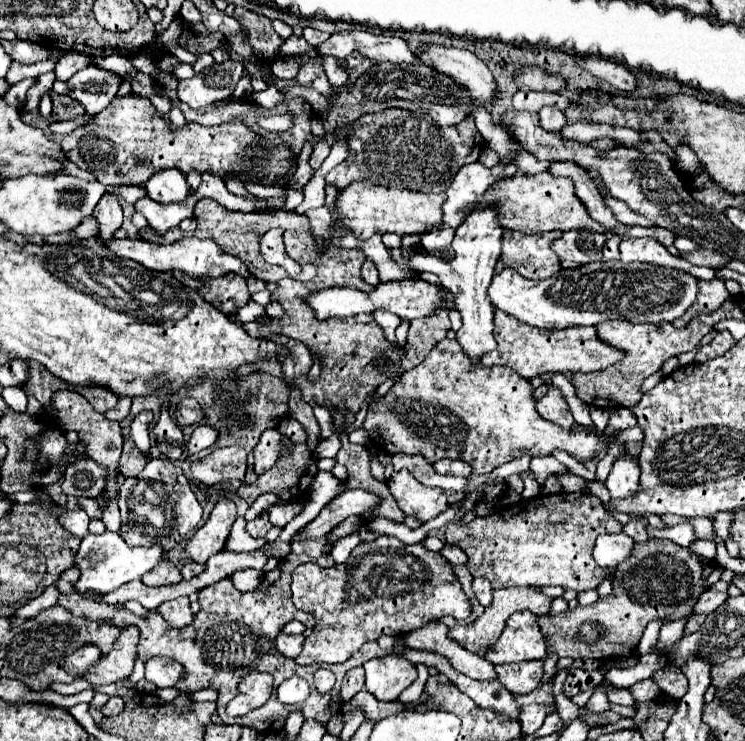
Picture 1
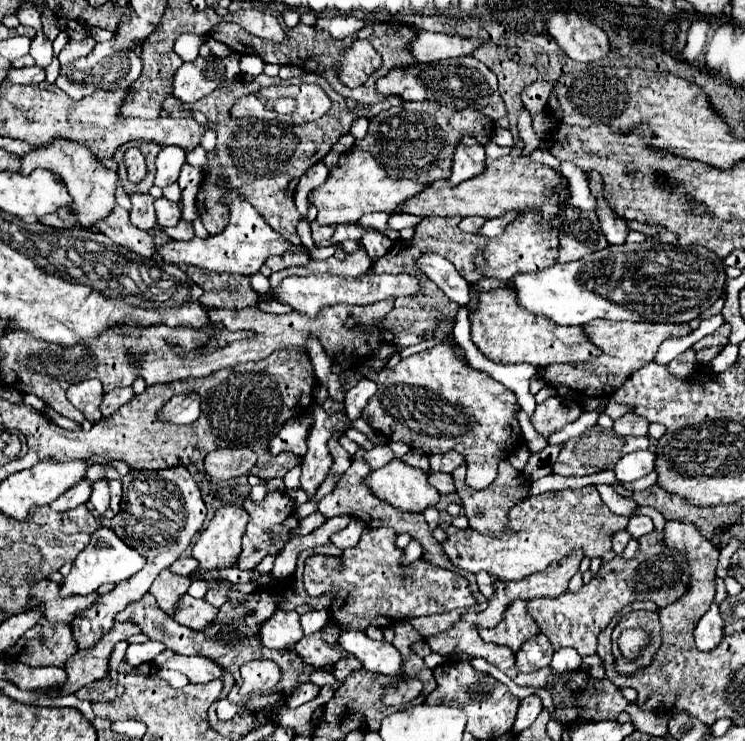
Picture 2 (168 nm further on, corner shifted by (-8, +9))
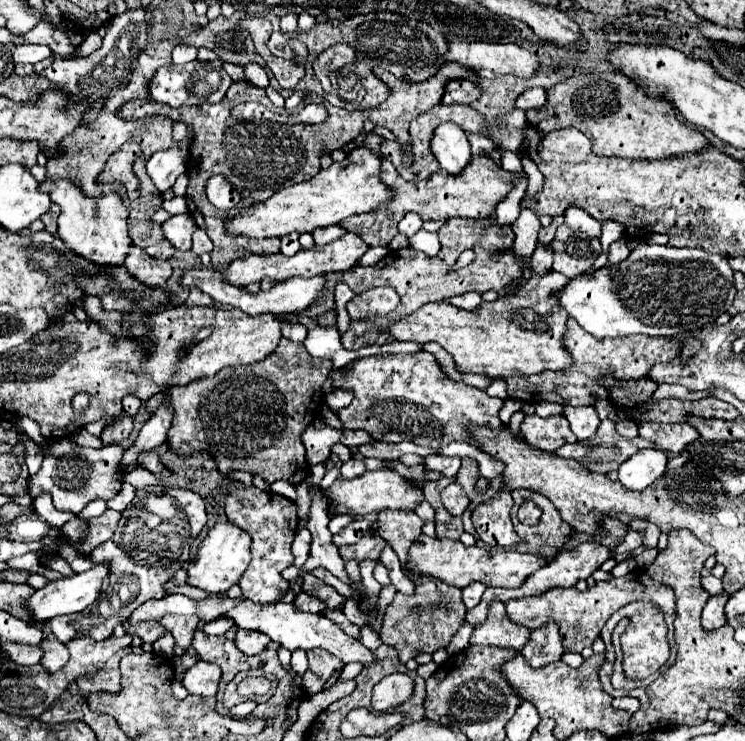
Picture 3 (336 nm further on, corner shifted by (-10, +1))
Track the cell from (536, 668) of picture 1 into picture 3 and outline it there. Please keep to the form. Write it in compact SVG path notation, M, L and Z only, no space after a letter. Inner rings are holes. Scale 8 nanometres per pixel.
M544 623L542 627L534 629L530 633L530 641L524 645L524 649L520 653L534 669L546 667L548 663L554 663L554 661L560 661L564 647L562 647L562 639L558 633L558 625Z

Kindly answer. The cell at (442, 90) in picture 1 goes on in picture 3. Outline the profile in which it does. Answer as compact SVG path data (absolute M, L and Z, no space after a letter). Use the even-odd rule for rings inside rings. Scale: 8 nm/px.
M450 81L446 87L446 95L442 99L442 105L470 105L474 99L478 99L480 87L472 81Z

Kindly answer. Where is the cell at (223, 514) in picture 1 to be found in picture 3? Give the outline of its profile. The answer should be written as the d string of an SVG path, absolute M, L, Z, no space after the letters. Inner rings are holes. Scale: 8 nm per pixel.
M228 521L218 523L208 531L196 559L190 563L186 583L208 593L226 593L232 585L240 581L248 563L250 563L250 535L246 535L240 527L234 527Z

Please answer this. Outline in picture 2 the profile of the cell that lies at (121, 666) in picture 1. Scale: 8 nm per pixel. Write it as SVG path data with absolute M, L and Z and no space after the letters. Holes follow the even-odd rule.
M114 623L112 631L104 635L104 639L100 639L96 647L84 651L84 655L76 653L64 667L64 671L68 673L68 683L64 683L62 693L76 693L84 685L104 679L110 673L108 663L114 645L134 633L140 633L140 627L136 623Z

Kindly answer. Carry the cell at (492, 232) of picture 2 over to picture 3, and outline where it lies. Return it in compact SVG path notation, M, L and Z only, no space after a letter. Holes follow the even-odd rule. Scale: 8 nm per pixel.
M522 209L520 217L512 223L515 233L515 254L530 257L536 249L536 237L540 229L538 217L530 209Z

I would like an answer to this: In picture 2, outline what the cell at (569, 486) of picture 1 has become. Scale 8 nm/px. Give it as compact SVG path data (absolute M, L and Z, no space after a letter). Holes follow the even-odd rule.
M596 485L596 489L602 493L602 501L620 515L632 517L632 511L636 509L636 501L630 497L622 497L620 493L616 493L616 489L612 485Z

